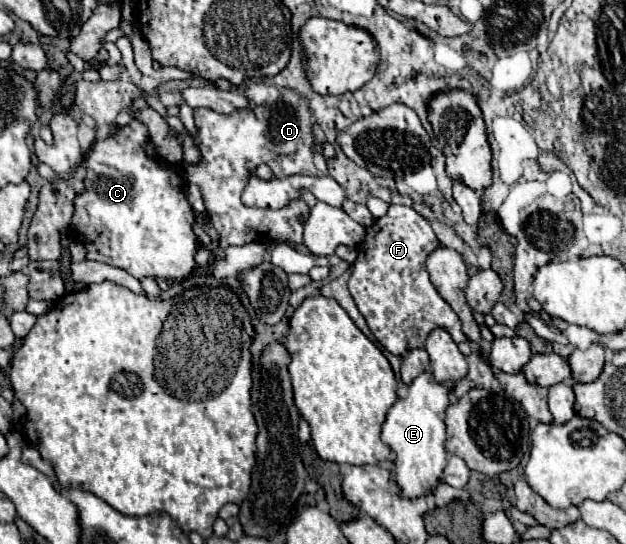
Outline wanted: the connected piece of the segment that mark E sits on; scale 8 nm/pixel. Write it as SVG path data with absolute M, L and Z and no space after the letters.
M423 371L409 385L409 393L403 399L397 399L383 423L381 439L395 451L395 479L401 483L401 493L409 497L427 495L441 481L447 451L445 451L445 409L449 407L451 387L437 383L431 371Z

